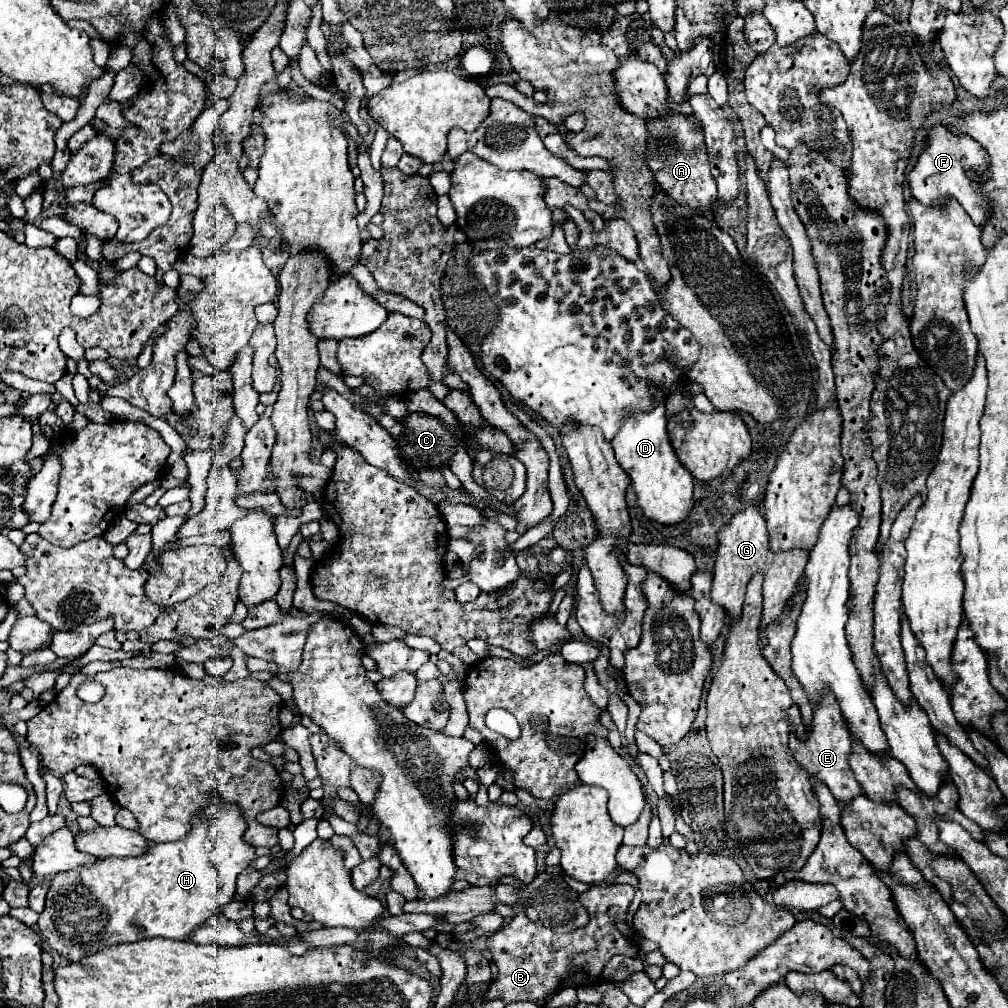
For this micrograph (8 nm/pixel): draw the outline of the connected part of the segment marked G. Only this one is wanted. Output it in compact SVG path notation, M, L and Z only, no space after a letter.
M750 505L742 513L734 515L728 525L722 527L718 533L720 537L720 547L718 547L718 557L716 557L716 569L714 569L714 583L712 583L712 603L722 605L730 617L730 623L736 623L742 613L742 603L744 603L744 593L750 577L754 573L764 575L764 617L760 623L760 645L766 647L766 639L762 639L762 627L766 623L772 623L782 615L782 607L790 601L790 595L794 593L800 577L804 575L804 567L808 563L808 553L802 549L790 549L790 551L770 551L768 549L768 531L766 531L766 521L760 515L760 509Z

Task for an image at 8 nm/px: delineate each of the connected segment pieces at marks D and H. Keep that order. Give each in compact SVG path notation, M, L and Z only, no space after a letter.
M658 405L650 413L634 413L632 417L628 417L620 427L620 433L614 437L612 449L618 463L632 481L638 499L636 503L642 509L644 517L668 527L674 523L682 523L682 519L690 515L690 507L694 507L694 477L678 463L668 441L664 405Z
M214 795L208 807L202 809L202 815L194 819L194 827L190 827L190 835L186 835L186 839L178 839L174 843L150 843L146 855L126 859L104 857L98 859L94 867L78 867L78 871L58 873L50 881L38 929L42 937L48 939L48 945L72 963L78 963L108 945L140 941L142 935L146 939L186 939L208 917L218 915L222 907L232 901L236 893L236 877L256 859L256 849L242 839L244 831L246 821L242 819L242 811L238 811L234 803L226 803Z

